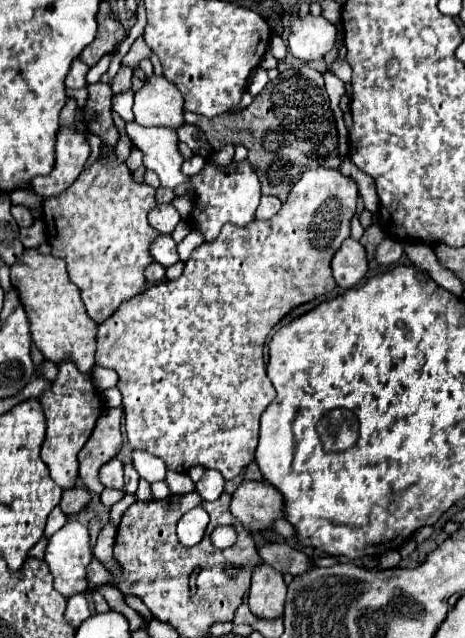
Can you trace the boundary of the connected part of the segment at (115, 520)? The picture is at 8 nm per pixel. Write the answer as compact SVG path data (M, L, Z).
M127 495L127 497L123 497L117 505L113 505L111 507L111 511L109 511L109 521L113 523L113 527L119 527L119 521L121 521L121 515L123 515L123 511L131 505L131 503L135 503L137 501L137 497L135 495Z

